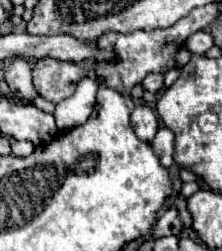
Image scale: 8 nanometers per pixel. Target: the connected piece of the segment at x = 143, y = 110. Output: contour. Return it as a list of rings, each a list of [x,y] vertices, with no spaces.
[[[139,104],[139,106],[135,106],[135,110],[131,112],[131,126],[133,126],[135,134],[137,134],[141,140],[151,142],[153,136],[157,134],[159,120],[157,120],[155,112],[153,112],[147,104]]]

